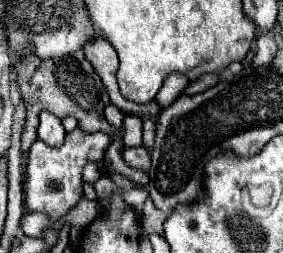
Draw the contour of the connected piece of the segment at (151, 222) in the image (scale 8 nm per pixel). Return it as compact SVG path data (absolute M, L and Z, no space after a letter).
M148 197L144 203L144 209L142 209L142 227L144 231L152 231L156 235L162 235L162 223L164 223L164 217L168 217L168 213L160 211L154 207L152 199Z

